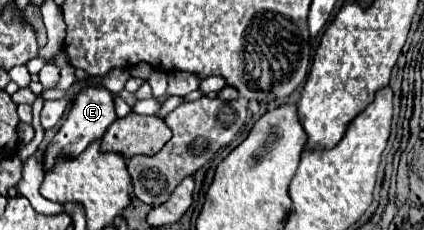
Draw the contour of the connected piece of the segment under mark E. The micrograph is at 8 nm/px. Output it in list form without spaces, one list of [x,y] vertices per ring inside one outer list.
[[[84,87],[76,95],[76,99],[72,101],[72,109],[70,109],[66,121],[62,123],[60,131],[50,141],[50,145],[44,153],[44,169],[50,169],[56,161],[56,157],[62,155],[62,153],[68,153],[72,157],[80,155],[92,141],[100,139],[116,119],[118,117],[116,117],[116,111],[114,111],[114,95],[110,91],[106,91],[104,87]]]

